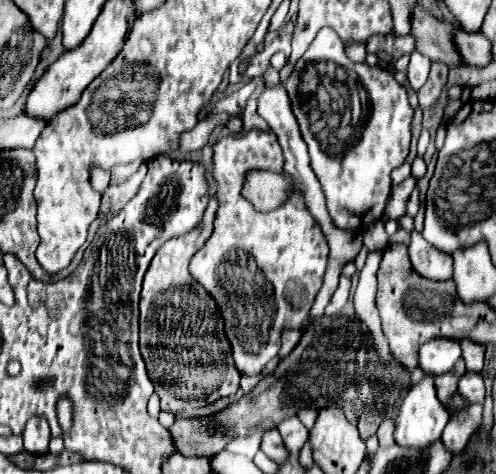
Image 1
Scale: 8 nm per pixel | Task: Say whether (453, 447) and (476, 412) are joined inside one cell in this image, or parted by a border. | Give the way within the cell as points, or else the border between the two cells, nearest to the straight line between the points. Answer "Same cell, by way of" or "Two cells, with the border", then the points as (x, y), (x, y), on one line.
Same cell, by way of (463, 430)

